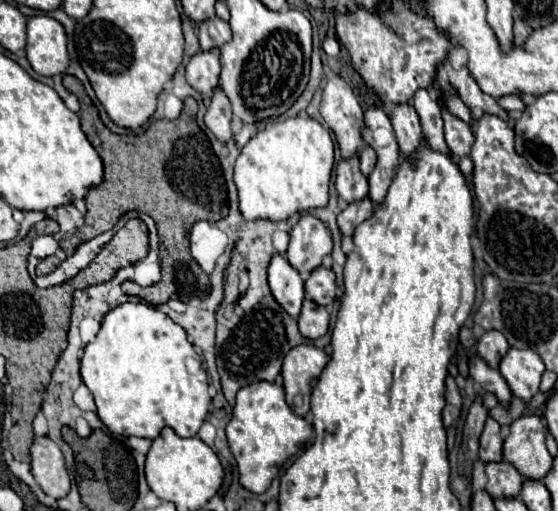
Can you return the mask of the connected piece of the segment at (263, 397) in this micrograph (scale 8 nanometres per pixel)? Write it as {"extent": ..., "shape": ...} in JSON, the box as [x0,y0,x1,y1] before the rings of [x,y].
{"extent":[227,381,311,493],"shape":[[[257,381],[241,387],[237,393],[231,421],[227,425],[227,441],[239,467],[241,485],[253,493],[265,493],[271,481],[277,477],[279,465],[297,455],[299,449],[303,451],[311,443],[311,435],[311,423],[291,411],[281,385]]]}

